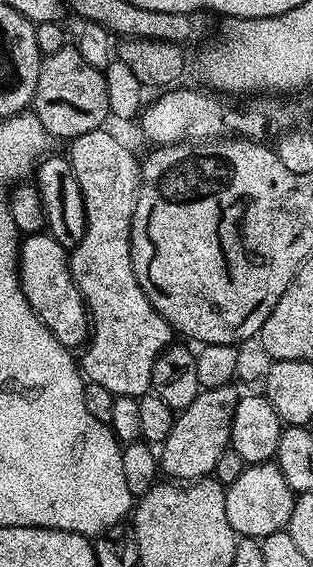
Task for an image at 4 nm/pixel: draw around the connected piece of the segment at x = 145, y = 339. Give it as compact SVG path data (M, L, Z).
M108 128L91 130L73 138L69 146L72 147L66 151L66 157L74 168L74 176L78 176L86 208L86 232L79 244L70 251L72 279L82 292L90 319L90 333L82 350L84 355L79 355L78 365L88 382L102 384L102 388L106 388L117 398L138 400L152 389L154 360L158 360L162 351L174 342L172 325L157 312L150 300L146 300L146 292L142 292L134 276L132 221L136 207L136 189L140 187L142 162L139 157L136 159L131 148L126 143L119 142Z

